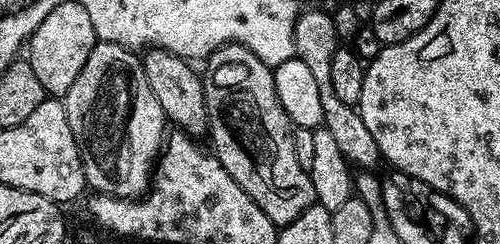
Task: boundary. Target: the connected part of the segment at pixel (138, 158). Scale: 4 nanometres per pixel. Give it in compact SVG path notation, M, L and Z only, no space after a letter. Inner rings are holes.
M106 40L98 42L87 57L79 78L71 82L71 90L63 97L67 110L67 122L71 122L71 134L75 134L81 165L85 171L85 183L94 193L122 198L141 198L150 186L155 161L167 136L165 111L159 106L159 98L147 82L142 57L136 51L112 44Z

